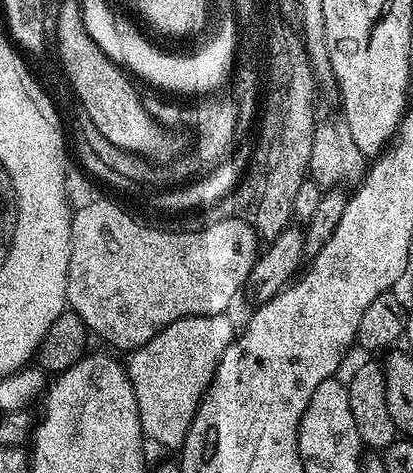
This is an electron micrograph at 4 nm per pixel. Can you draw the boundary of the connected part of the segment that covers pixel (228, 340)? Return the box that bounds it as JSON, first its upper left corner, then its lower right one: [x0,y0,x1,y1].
[127,313,235,452]

